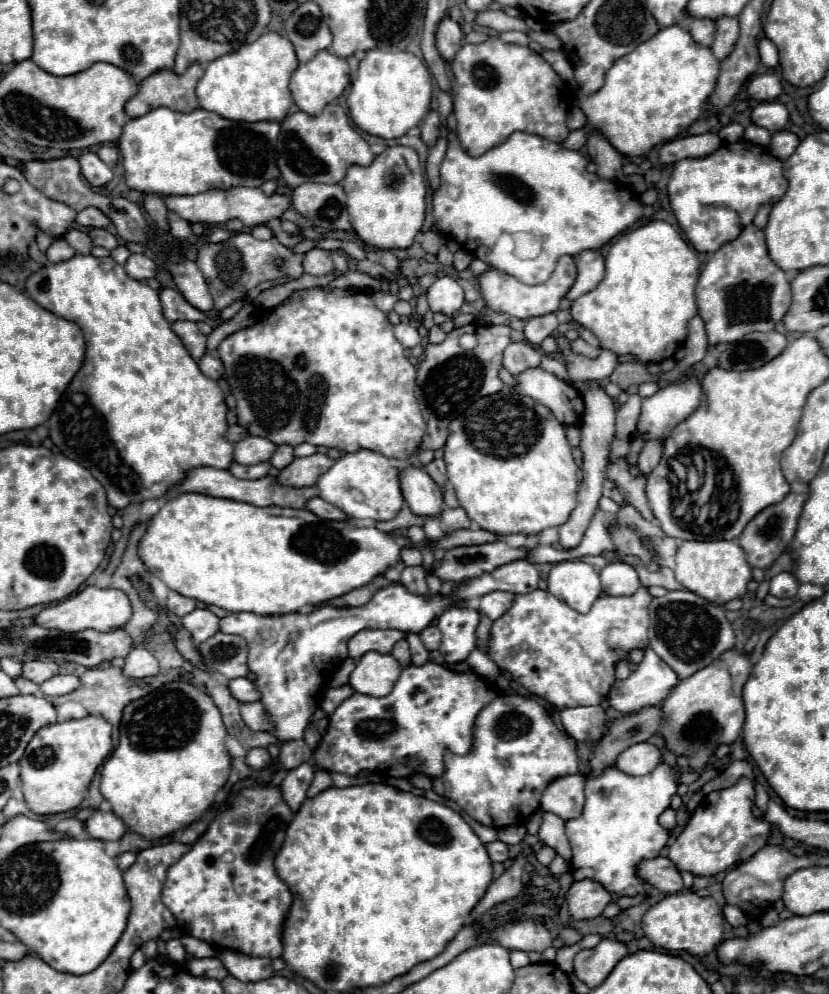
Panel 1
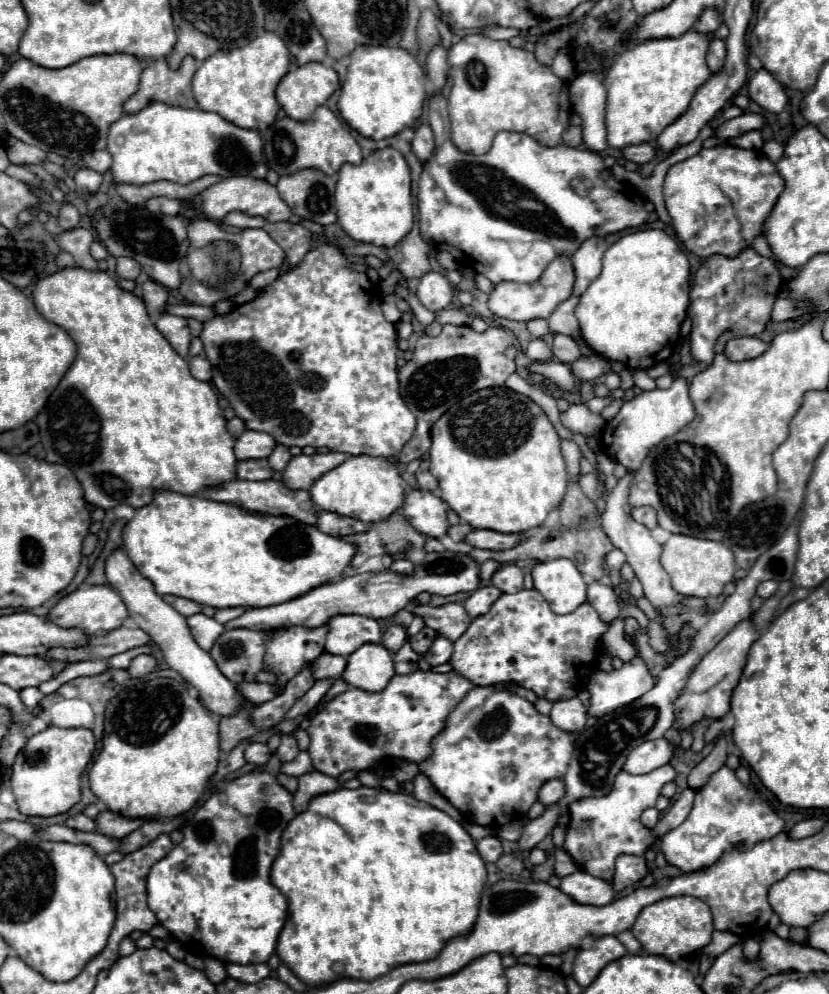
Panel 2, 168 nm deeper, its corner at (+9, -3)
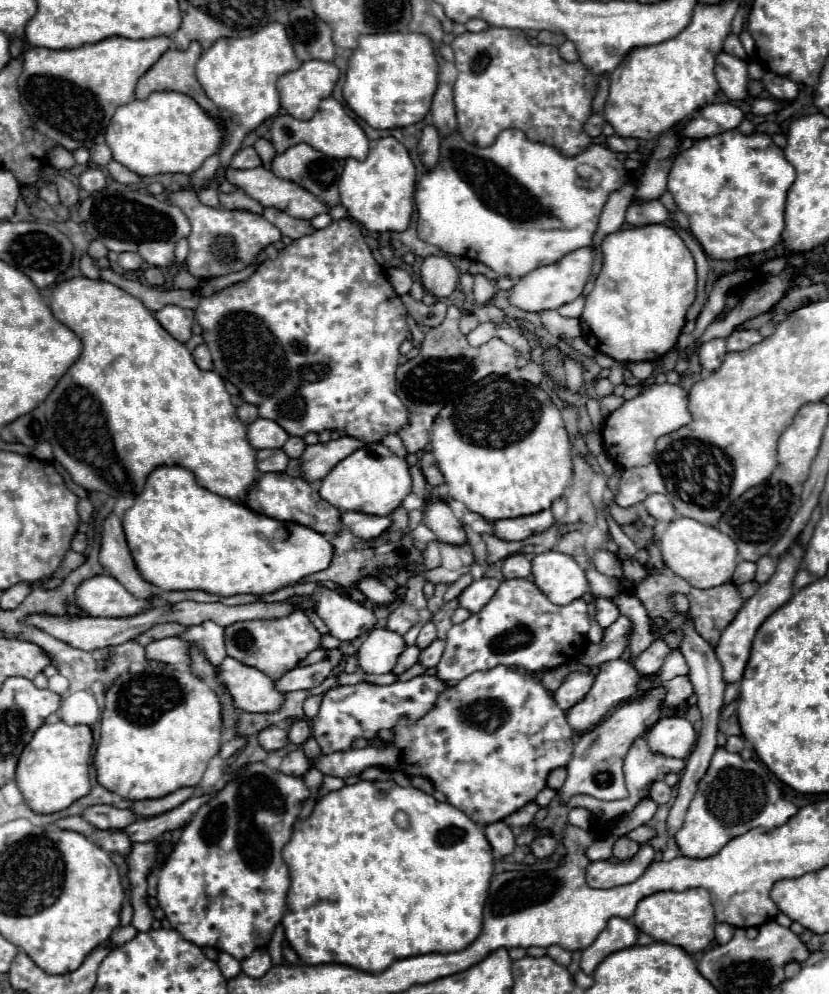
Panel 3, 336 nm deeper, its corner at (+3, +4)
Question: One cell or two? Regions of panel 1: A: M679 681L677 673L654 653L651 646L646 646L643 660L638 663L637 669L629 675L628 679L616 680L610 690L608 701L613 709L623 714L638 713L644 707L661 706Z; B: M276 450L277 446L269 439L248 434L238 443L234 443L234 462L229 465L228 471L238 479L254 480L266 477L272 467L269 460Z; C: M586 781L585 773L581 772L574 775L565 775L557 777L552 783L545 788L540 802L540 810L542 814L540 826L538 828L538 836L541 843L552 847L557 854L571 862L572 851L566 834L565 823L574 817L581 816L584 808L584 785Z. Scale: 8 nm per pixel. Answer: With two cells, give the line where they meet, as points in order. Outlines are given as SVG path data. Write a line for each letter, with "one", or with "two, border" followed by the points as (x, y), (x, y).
A: one
B: two, border (234, 462), (246, 465), (268, 462)
C: two, border (541, 813), (543, 811), (553, 812), (565, 822)

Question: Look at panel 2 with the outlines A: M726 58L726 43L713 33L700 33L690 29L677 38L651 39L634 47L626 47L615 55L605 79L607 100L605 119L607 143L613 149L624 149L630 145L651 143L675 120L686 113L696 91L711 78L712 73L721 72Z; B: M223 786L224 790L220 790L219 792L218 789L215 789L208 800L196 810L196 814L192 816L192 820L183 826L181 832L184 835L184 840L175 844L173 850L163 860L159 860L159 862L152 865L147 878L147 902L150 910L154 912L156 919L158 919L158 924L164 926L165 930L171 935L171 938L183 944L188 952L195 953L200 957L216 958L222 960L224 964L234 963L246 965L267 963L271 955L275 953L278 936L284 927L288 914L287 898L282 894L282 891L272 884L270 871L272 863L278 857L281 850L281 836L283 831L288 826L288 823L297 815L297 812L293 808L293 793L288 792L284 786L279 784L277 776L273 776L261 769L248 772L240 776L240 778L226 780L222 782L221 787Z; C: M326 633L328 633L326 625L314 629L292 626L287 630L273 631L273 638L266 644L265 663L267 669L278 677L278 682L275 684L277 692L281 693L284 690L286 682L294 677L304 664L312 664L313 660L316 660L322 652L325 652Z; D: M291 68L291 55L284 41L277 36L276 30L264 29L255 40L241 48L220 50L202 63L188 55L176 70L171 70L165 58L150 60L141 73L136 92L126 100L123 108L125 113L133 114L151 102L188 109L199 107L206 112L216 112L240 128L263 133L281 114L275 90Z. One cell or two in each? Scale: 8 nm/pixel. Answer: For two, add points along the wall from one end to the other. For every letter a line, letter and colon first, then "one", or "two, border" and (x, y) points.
A: two, border (713, 36), (708, 44), (705, 56), (707, 67), (712, 72)
B: one
C: one
D: two, border (199, 63), (190, 82), (191, 91), (197, 106)

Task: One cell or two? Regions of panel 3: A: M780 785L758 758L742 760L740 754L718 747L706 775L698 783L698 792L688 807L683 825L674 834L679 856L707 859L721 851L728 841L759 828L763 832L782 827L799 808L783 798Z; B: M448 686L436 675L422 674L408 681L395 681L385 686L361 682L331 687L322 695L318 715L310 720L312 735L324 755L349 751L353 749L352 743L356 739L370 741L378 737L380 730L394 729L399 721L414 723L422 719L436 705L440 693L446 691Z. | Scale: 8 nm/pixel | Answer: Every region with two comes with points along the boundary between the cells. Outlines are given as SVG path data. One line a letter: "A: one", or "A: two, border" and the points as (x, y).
A: one
B: one

